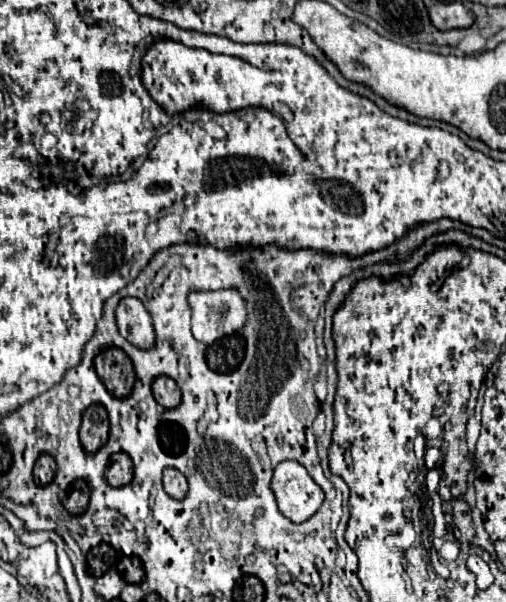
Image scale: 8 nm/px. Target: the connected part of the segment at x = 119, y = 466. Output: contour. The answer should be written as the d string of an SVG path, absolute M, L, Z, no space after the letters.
M124 452L114 454L114 462L110 462L106 468L106 480L114 488L120 488L132 482L132 460L128 454Z

